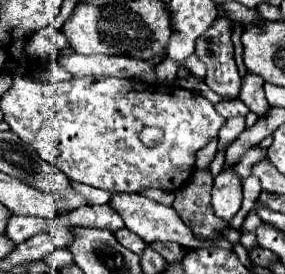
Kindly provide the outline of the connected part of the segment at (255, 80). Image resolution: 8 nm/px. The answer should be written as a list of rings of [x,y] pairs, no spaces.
[[[246,73],[242,79],[242,93],[240,99],[248,105],[250,111],[254,111],[258,117],[262,117],[268,111],[268,101],[264,97],[264,89],[262,89],[264,81],[260,81],[260,77]]]

